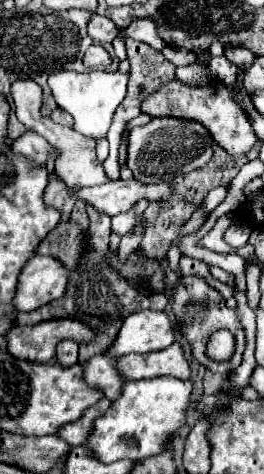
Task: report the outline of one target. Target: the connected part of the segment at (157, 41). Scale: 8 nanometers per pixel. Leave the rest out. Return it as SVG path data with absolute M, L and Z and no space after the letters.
M134 20L128 28L122 30L124 36L128 38L134 38L134 40L140 40L144 44L150 44L152 48L156 50L162 50L166 44L162 42L162 38L158 38L158 32L152 24L152 20Z

